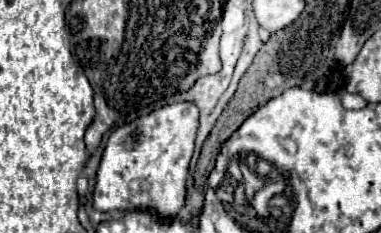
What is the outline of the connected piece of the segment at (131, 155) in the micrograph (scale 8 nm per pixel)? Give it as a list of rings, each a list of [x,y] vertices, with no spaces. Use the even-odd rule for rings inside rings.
[[[180,101],[162,105],[160,109],[140,115],[132,123],[118,125],[110,131],[108,143],[104,147],[92,205],[104,213],[118,213],[136,207],[154,207],[160,215],[178,215],[186,197],[186,177],[190,167],[190,157],[194,153],[194,141],[198,131],[200,111],[192,101]],[[132,181],[142,181],[140,193],[130,189]]]

